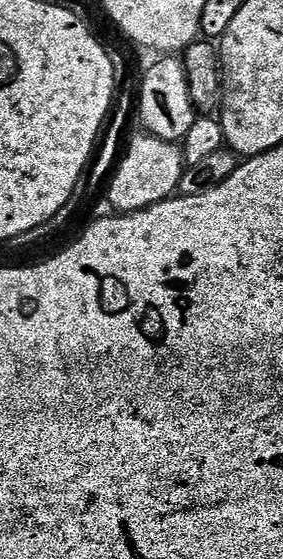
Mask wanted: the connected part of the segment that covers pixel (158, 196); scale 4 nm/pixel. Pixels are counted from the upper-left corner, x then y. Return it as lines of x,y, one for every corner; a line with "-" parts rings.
150,134
142,135
132,137
127,158
123,158
123,166
119,166
119,174
115,174
115,182
111,182
109,187
107,204
113,207
110,209
114,213
141,212
170,199
178,191
180,178
186,172
182,149
176,143

